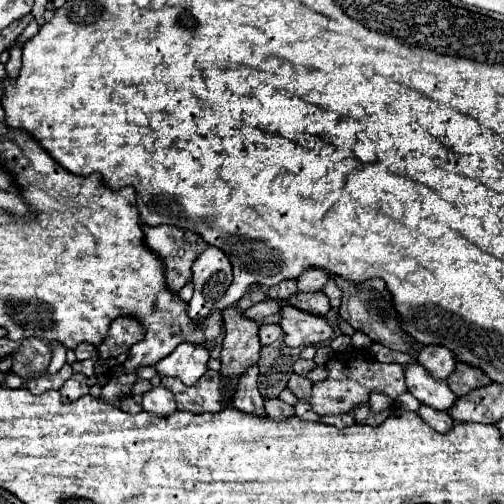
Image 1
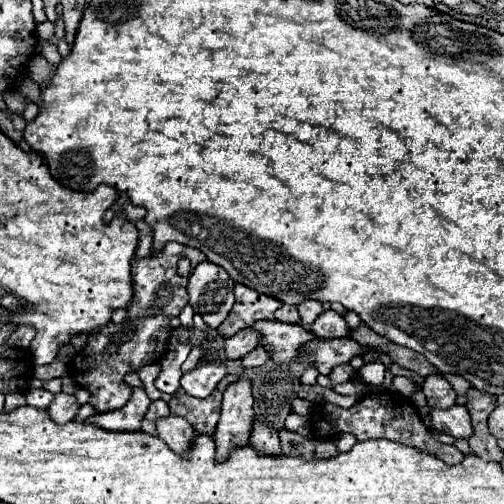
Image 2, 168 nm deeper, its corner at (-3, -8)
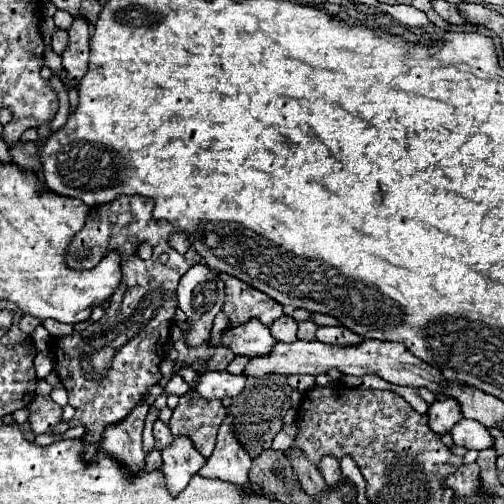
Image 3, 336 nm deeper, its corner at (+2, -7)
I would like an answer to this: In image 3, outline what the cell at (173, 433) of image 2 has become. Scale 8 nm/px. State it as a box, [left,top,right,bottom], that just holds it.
[162,437,206,495]

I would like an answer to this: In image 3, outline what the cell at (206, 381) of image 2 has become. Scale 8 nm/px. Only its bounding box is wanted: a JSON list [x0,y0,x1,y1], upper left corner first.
[196,371,246,399]

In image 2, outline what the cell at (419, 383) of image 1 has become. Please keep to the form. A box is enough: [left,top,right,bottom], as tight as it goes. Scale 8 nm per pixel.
[429,404,471,438]

